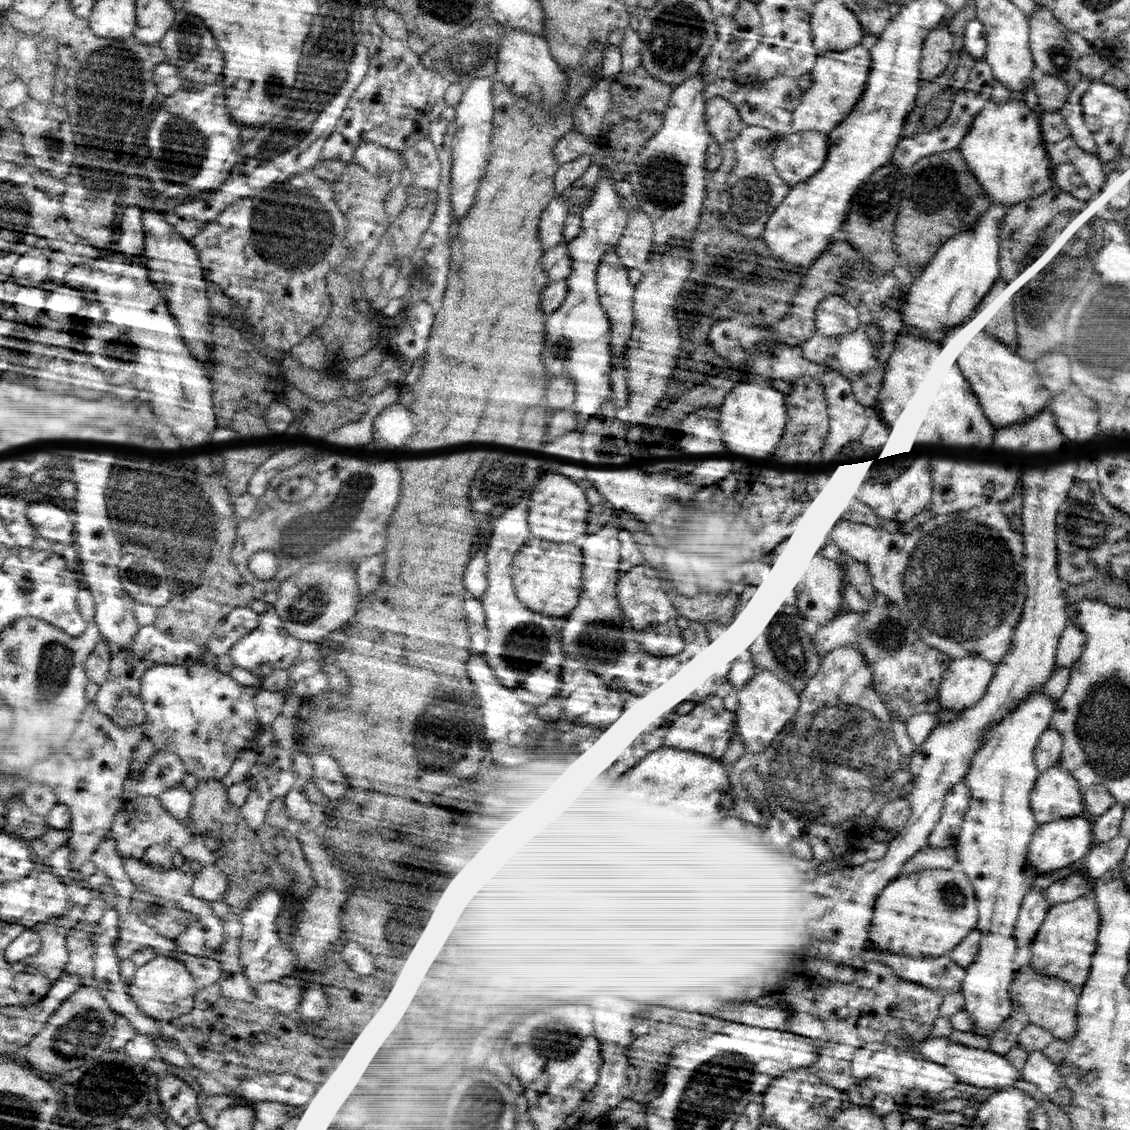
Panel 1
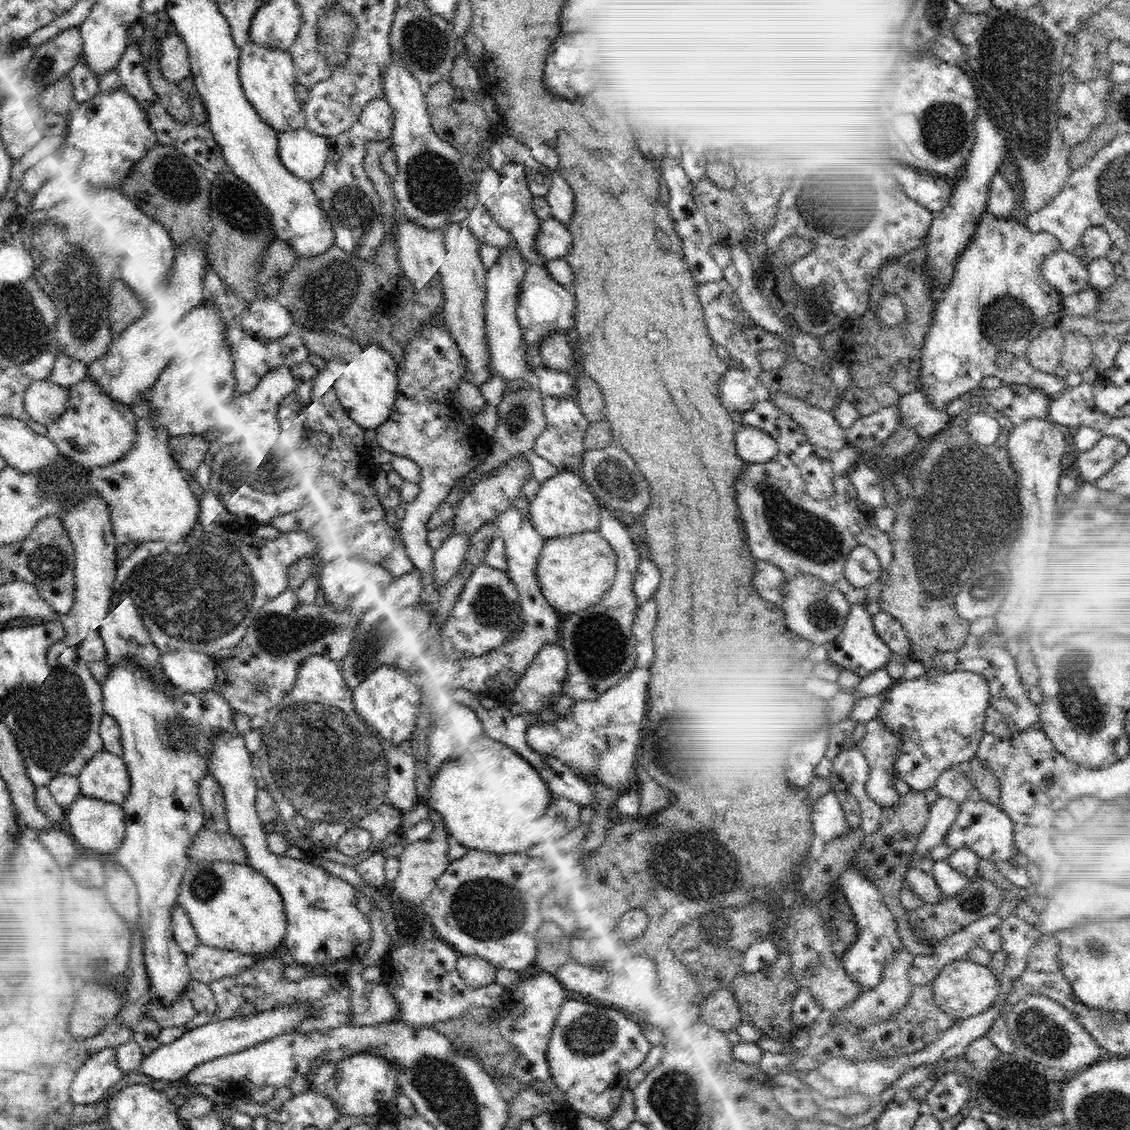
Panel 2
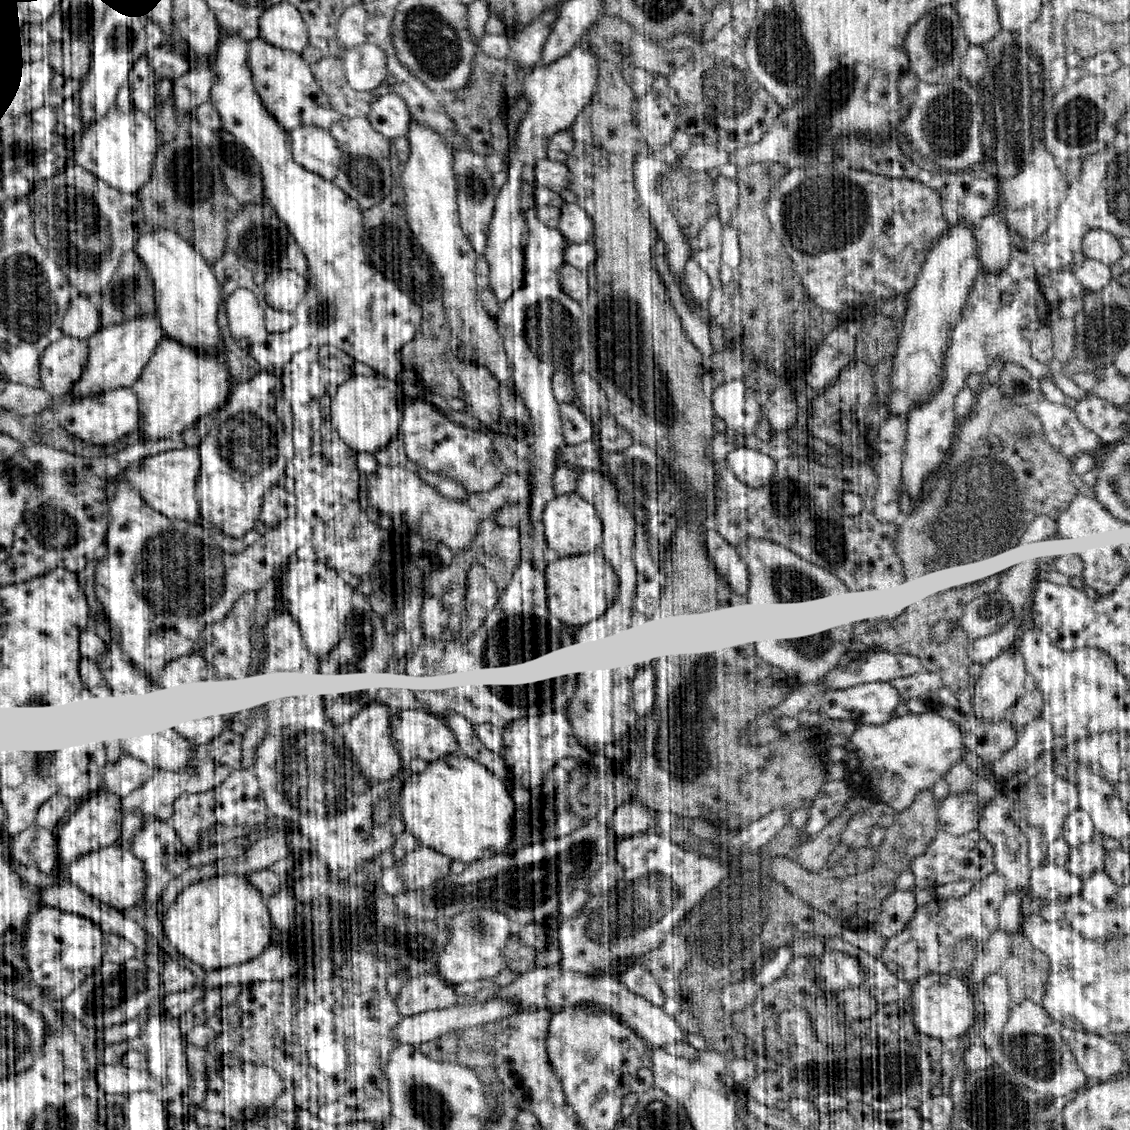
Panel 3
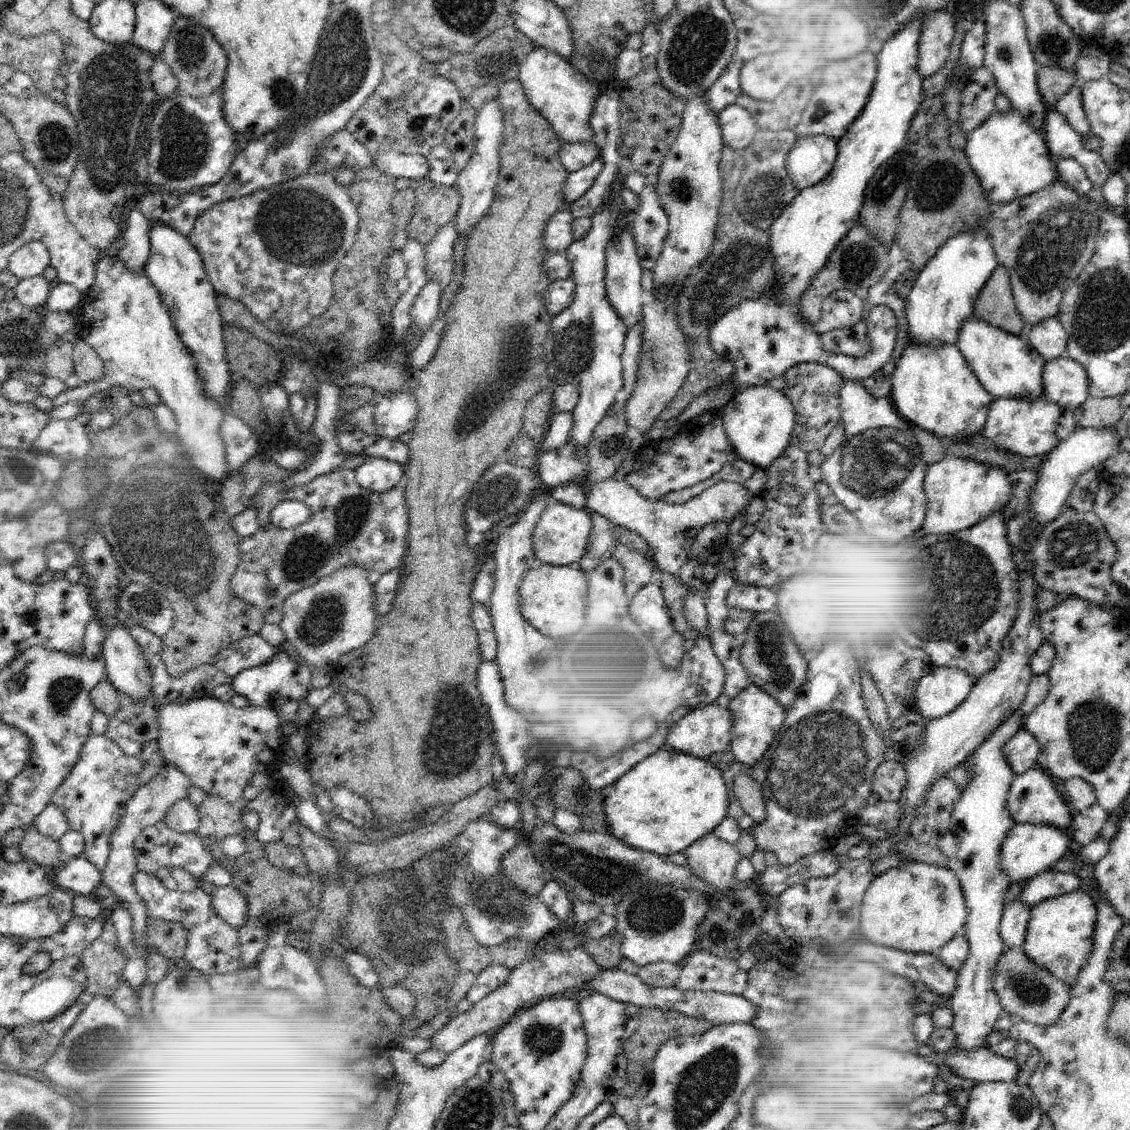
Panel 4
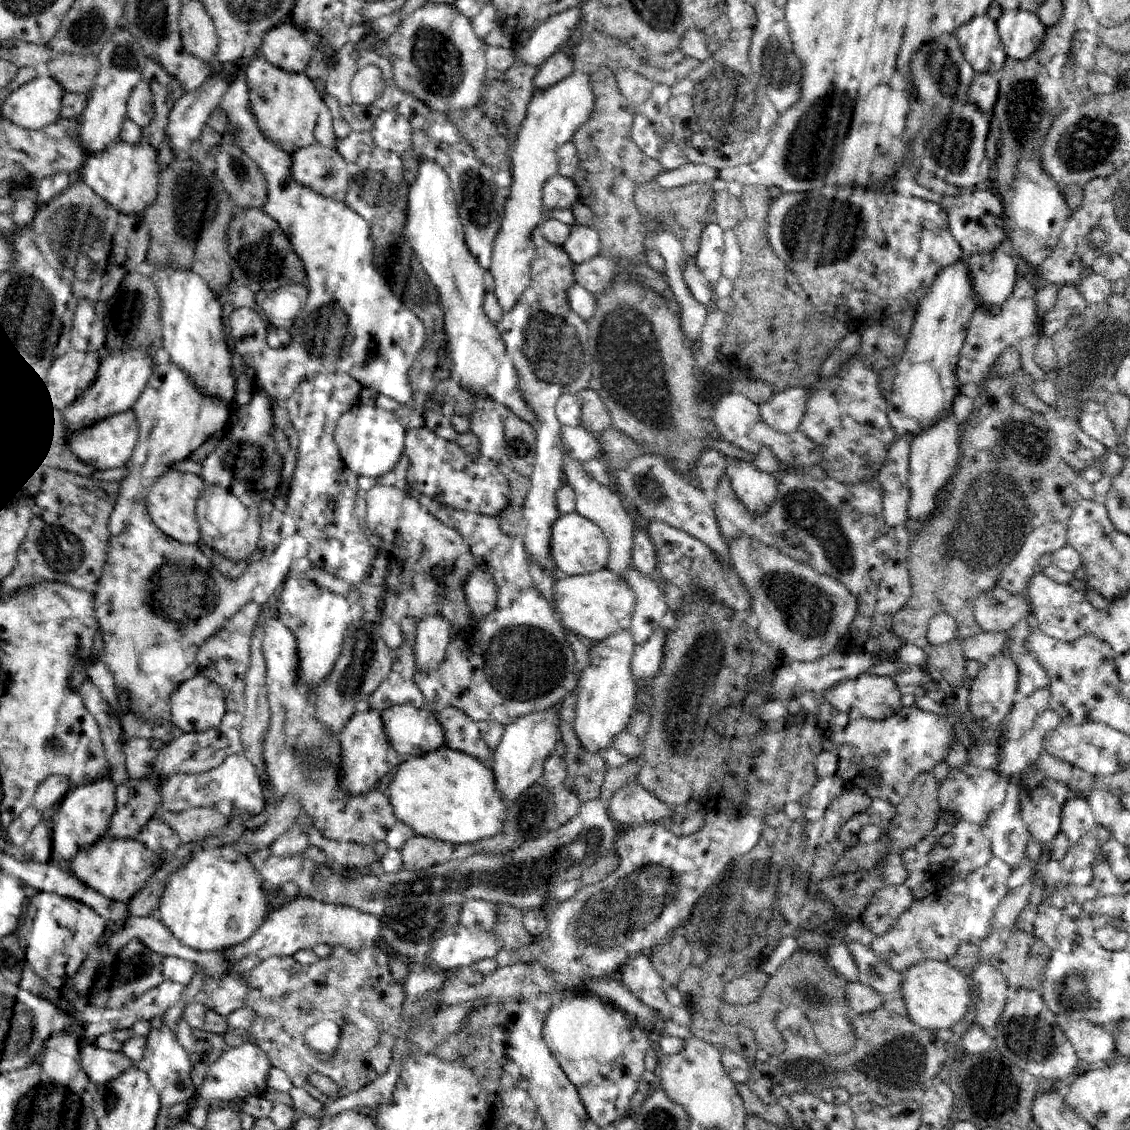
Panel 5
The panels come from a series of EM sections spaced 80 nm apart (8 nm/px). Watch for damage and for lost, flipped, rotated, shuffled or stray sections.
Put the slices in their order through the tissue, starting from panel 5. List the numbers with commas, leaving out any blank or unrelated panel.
5, 3, 4, 1, 2

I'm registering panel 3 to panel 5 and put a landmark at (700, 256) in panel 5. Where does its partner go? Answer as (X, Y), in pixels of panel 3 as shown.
(698, 243)

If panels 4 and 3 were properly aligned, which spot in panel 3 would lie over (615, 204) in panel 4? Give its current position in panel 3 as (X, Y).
(512, 190)

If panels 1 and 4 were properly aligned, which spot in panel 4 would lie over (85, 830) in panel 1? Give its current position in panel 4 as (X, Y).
(97, 853)

